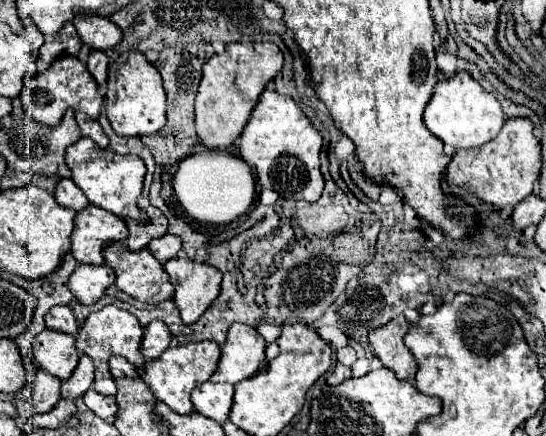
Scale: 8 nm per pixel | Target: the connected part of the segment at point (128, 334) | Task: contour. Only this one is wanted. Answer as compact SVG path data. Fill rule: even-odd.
M104 306L100 312L92 312L84 326L80 328L78 336L76 336L76 348L80 352L84 352L86 356L90 356L94 360L94 390L104 394L104 396L114 396L116 394L116 384L112 380L112 374L108 370L108 358L112 354L120 354L124 358L128 358L132 364L144 364L146 358L140 354L140 342L144 338L144 328L140 326L140 322L136 320L134 314L118 308L118 306Z

